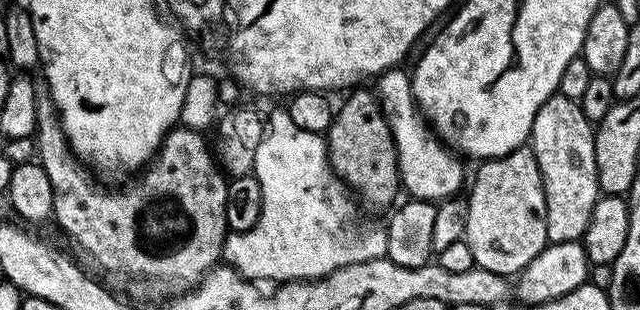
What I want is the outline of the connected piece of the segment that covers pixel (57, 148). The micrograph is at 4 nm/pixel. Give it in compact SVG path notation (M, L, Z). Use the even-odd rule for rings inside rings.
M48 97L37 100L37 154L43 172L51 180L53 193L53 218L61 225L61 230L97 266L102 266L109 274L126 274L129 278L150 278L170 286L173 292L193 289L214 266L222 261L225 249L227 224L227 188L229 182L211 149L205 143L206 135L200 130L191 130L178 125L169 131L165 142L153 156L153 161L140 171L141 178L134 177L122 194L112 194L104 190L98 179L80 158L74 154L65 138L61 122L57 118Z

